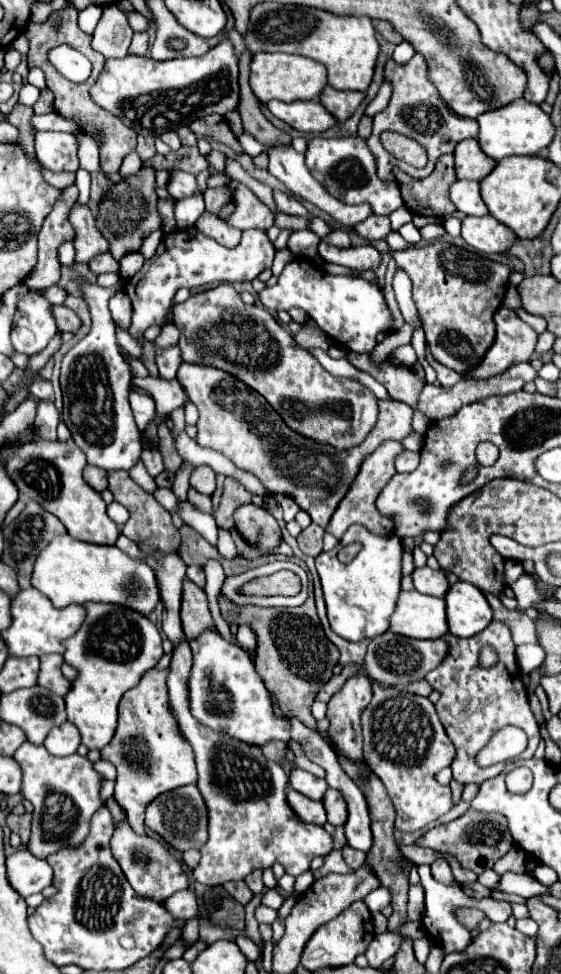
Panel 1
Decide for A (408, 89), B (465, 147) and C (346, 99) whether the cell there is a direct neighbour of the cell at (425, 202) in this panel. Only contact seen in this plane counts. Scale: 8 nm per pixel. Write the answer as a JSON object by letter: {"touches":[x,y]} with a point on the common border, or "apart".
{"A":{"touches":[412,175]},"B":{"touches":[454,165]},"C":"apart"}

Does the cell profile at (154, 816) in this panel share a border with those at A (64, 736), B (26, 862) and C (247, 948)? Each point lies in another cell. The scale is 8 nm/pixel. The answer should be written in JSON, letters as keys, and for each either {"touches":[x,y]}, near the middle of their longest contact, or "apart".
{"A":"apart","B":"apart","C":"apart"}

